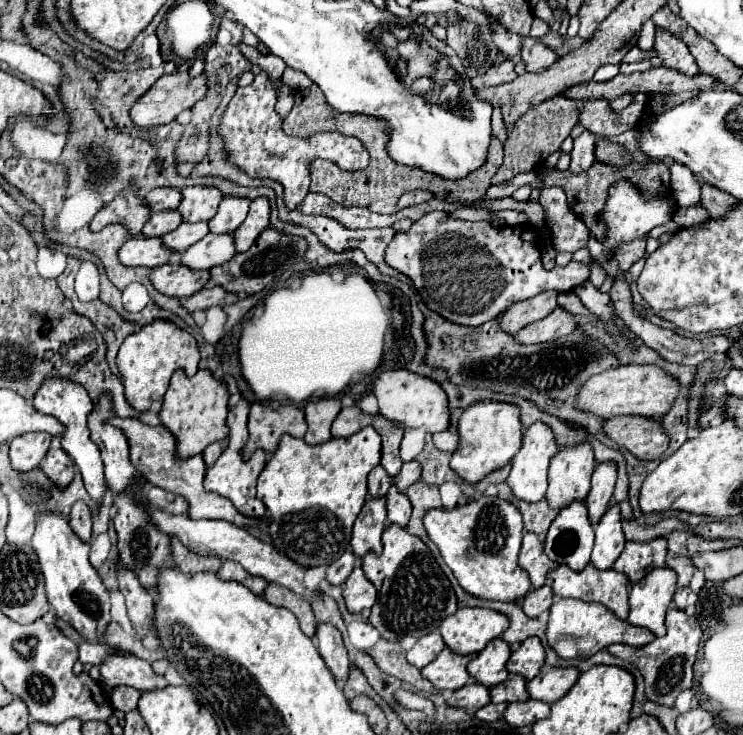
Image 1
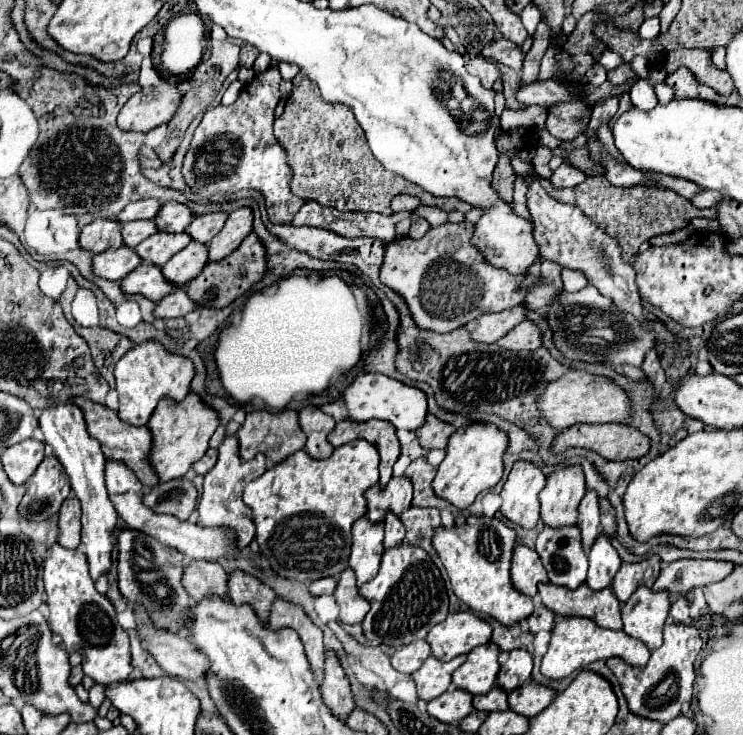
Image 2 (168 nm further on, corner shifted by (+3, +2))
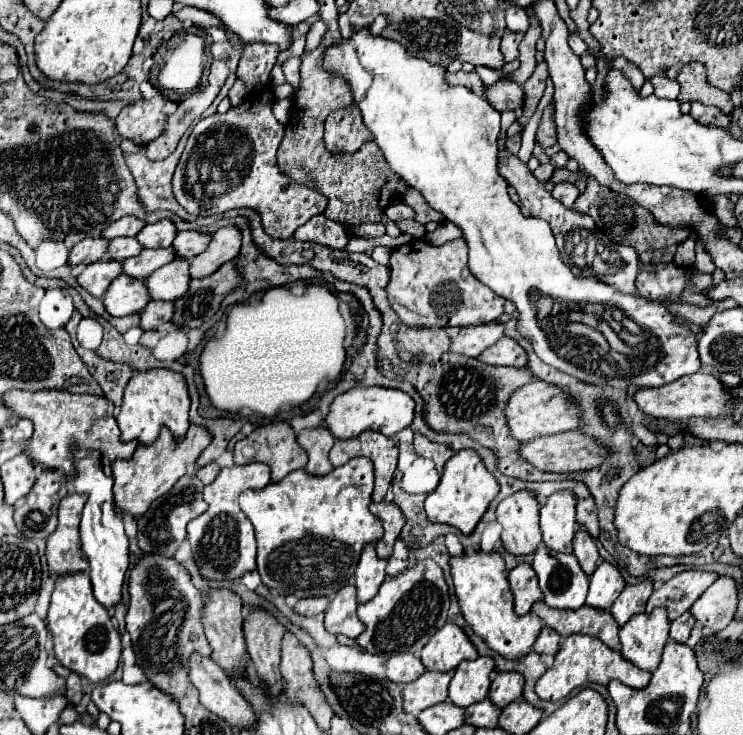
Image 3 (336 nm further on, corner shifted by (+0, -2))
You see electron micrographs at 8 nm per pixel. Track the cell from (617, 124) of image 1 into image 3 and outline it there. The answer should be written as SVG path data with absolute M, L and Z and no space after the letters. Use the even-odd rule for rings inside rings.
M547 105L543 109L543 117L539 121L539 129L535 133L535 139L541 143L543 149L547 149L547 147L557 143L555 141L555 123L553 123L553 107L551 105Z

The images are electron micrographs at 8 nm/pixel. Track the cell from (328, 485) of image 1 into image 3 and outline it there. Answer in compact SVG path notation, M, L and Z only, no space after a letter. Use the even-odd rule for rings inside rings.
M355 457L323 477L313 477L299 469L295 473L289 473L279 483L269 483L259 491L241 493L241 511L255 527L257 571L263 585L269 589L277 589L281 595L295 595L297 599L335 597L335 593L351 581L363 547L375 545L383 537L379 519L369 511L371 493L373 465L365 457Z

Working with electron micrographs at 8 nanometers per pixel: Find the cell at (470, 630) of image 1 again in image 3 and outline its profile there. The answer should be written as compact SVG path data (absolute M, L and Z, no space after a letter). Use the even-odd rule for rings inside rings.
M453 623L443 625L419 653L419 659L427 671L441 673L455 669L465 659L471 661L477 657L477 649L471 645L463 629Z

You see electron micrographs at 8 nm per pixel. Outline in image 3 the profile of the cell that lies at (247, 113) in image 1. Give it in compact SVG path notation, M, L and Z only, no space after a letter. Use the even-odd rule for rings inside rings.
M265 85L253 89L239 107L223 115L215 113L205 117L193 127L171 181L173 195L187 213L201 217L247 207L261 215L267 235L273 239L289 239L297 227L325 211L327 197L313 197L309 187L295 185L277 165L277 147L285 135L285 125L273 117L273 103L275 95L271 87ZM227 137L237 137L237 151L227 145ZM205 161L213 179L193 179L193 167L197 169L197 165Z

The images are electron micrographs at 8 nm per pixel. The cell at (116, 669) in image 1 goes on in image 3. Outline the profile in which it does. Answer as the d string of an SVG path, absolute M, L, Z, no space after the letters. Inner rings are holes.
M71 573L55 579L55 591L47 613L47 627L53 633L55 659L63 667L91 679L93 683L103 681L115 673L121 657L121 637L113 627L107 609L95 601L87 573Z

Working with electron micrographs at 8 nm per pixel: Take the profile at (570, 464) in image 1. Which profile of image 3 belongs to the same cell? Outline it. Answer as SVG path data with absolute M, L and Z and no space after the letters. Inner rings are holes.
M569 491L555 493L541 507L541 535L547 549L553 553L571 553L571 541L577 533L575 497Z

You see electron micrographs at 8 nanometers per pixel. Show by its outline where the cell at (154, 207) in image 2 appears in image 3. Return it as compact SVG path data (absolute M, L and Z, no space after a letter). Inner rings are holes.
M123 217L123 219L111 223L101 235L103 235L103 239L135 237L141 229L143 229L143 221L135 221L135 217Z

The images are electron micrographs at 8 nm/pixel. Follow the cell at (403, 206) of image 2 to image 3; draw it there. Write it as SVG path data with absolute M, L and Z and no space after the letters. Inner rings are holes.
M393 201L393 203L385 209L385 215L387 215L387 219L391 219L391 221L399 221L399 219L413 219L413 217L415 217L415 211L413 211L409 205L405 205L403 201Z

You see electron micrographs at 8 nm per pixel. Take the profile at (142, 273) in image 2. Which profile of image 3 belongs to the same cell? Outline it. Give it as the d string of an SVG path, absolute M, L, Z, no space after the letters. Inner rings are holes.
M119 275L111 281L107 293L103 295L103 305L111 317L125 317L139 313L139 309L147 305L147 299L149 297L143 281Z

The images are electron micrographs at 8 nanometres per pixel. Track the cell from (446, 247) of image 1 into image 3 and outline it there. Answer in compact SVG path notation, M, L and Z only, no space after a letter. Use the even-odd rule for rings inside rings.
M423 239L405 243L391 253L391 281L387 295L393 311L415 327L467 327L489 323L503 313L503 297L497 297L467 269L467 243L463 239L431 245Z

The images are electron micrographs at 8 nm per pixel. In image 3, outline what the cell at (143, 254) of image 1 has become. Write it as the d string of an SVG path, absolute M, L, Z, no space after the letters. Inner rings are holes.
M101 261L101 263L91 263L87 265L75 279L77 283L87 289L93 297L101 299L103 293L107 291L107 285L117 277L121 275L121 269L119 269L119 261Z

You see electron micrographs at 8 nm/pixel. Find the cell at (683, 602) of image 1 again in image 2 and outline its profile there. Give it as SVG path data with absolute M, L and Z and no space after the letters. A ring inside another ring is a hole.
M678 597L674 603L672 603L672 609L670 609L670 615L672 615L672 621L676 623L686 623L690 619L690 601L688 597Z

